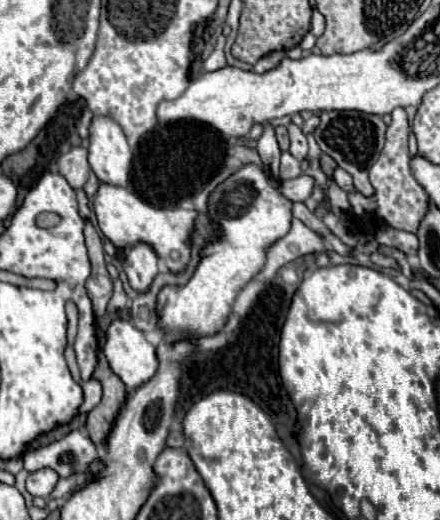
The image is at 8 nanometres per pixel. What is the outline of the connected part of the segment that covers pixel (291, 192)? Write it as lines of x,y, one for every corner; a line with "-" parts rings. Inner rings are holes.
298,175
294,179
288,179
288,181
282,181
280,183
280,191
290,199
290,201
306,201
310,195
312,195
312,189
314,189
314,177
310,175

